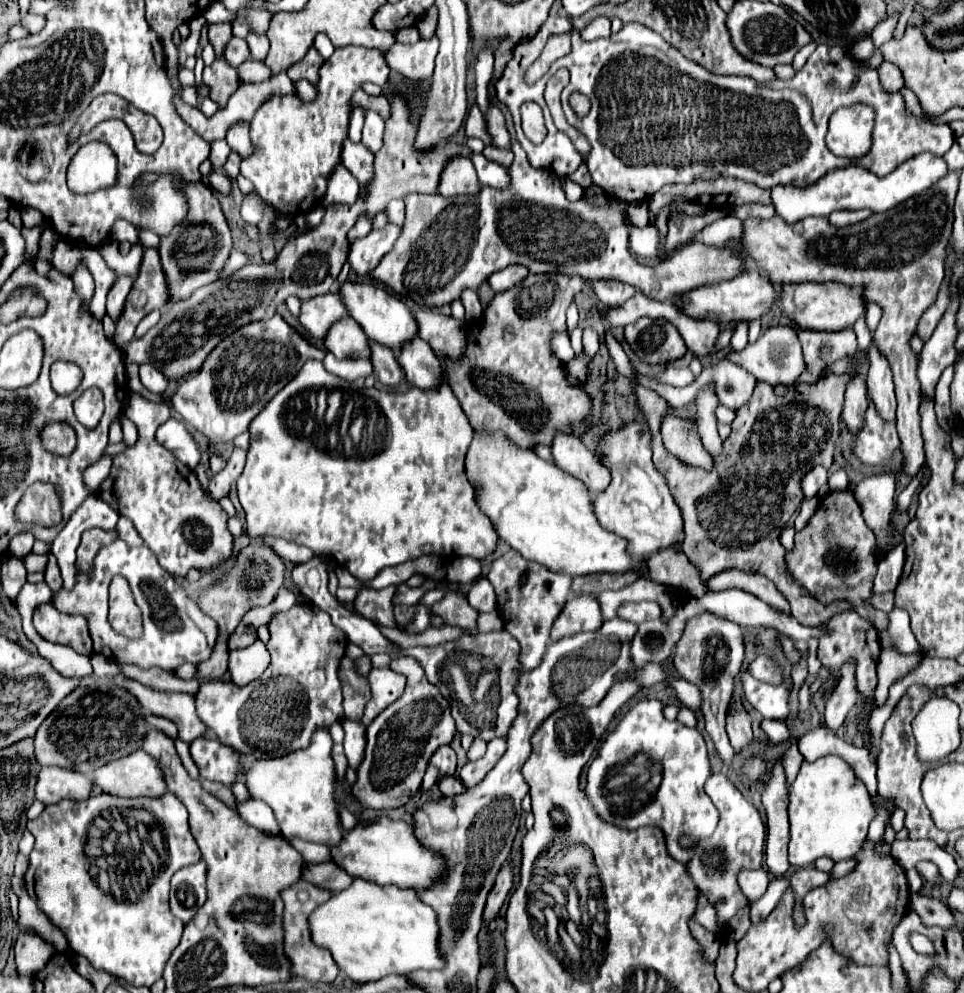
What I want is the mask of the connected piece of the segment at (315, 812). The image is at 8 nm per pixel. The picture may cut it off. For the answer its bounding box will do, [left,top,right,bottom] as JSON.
[247,727,343,847]

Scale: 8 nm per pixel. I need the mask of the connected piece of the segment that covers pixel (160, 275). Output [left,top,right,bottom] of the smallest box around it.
[113,247,167,349]

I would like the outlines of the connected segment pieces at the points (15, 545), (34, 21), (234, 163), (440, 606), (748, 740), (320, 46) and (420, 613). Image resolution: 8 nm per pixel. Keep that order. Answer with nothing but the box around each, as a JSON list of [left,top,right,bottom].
[[11,533,35,557],[23,13,45,33],[224,151,242,178],[433,593,477,635],[727,695,753,753],[315,33,333,59],[397,605,431,633]]

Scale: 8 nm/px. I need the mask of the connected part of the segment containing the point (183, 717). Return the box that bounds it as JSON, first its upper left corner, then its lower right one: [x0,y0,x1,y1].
[115,677,207,743]

